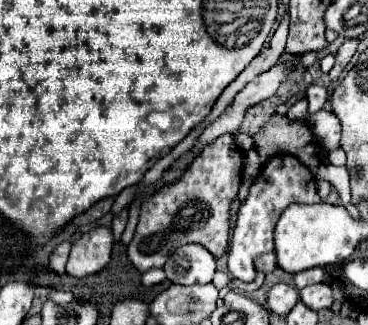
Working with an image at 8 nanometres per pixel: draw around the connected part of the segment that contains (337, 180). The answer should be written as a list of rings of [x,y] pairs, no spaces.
[[[320,165],[316,167],[316,181],[330,181],[336,191],[340,193],[340,199],[344,205],[350,203],[350,173],[346,167],[334,167],[334,165]]]

